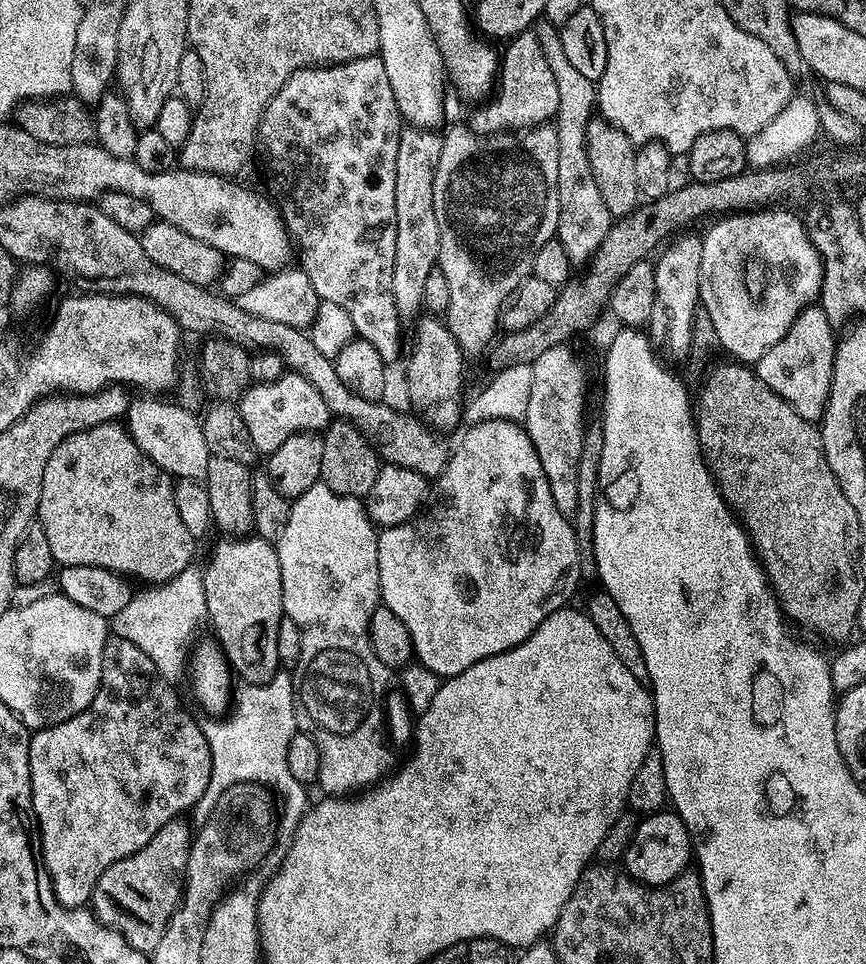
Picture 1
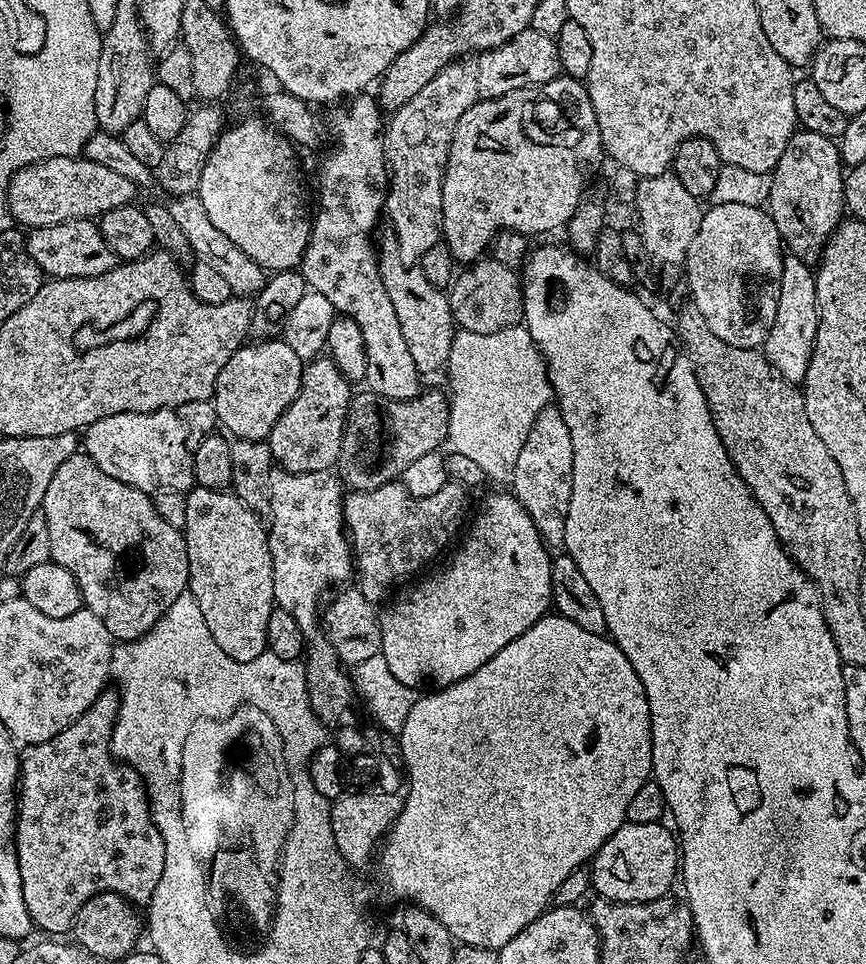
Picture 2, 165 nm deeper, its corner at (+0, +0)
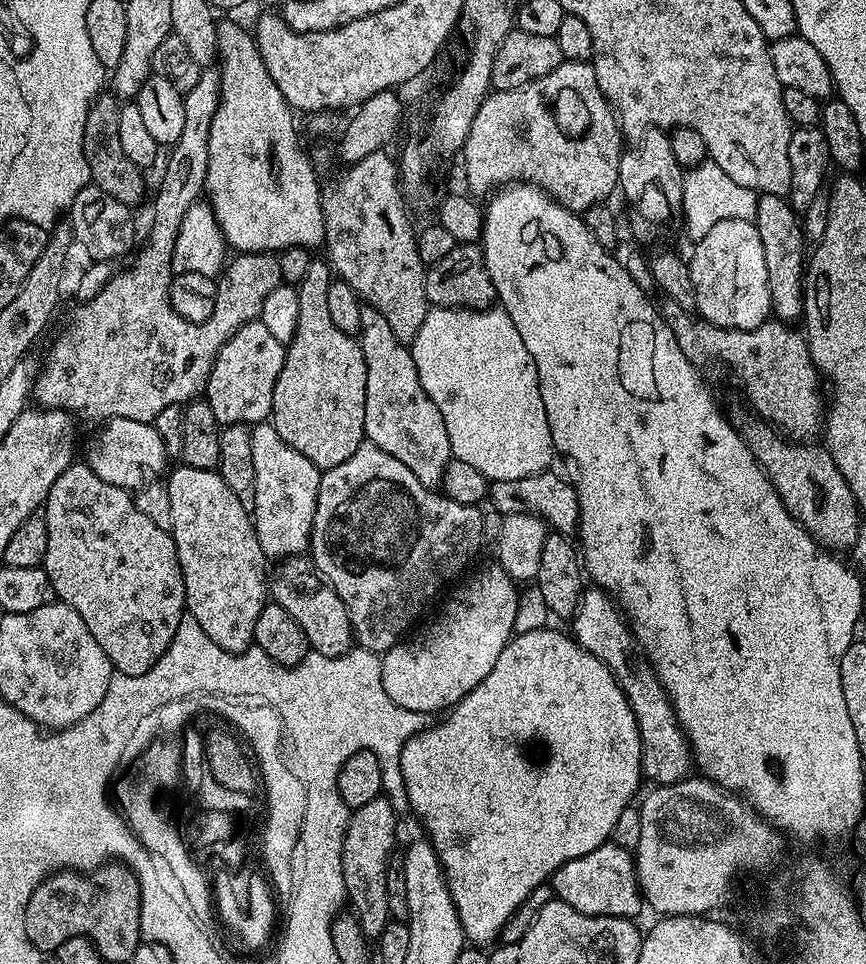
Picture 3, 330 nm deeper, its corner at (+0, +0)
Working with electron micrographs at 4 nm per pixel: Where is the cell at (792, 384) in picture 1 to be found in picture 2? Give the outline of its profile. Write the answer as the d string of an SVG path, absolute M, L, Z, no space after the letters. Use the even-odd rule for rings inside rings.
M785 255L783 276L778 292L778 314L774 314L774 326L762 345L764 357L791 384L799 385L806 378L810 366L812 347L818 334L818 290L813 265L802 262L802 258Z

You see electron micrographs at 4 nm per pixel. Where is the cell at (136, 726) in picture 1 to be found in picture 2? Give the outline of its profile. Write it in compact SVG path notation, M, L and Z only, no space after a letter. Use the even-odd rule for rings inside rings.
M105 690L98 694L98 698L78 717L66 730L54 734L41 744L29 744L23 749L20 757L20 779L18 781L18 811L16 813L16 857L22 874L22 890L26 908L30 910L30 918L37 929L40 928L44 934L67 933L76 920L78 910L94 898L99 892L116 892L131 900L137 906L144 906L151 901L154 890L158 886L158 878L162 878L162 870L166 862L166 846L162 834L157 830L152 821L150 811L150 795L140 775L134 768L121 763L112 754L111 738L112 728L115 726L120 708L120 692L116 690Z

